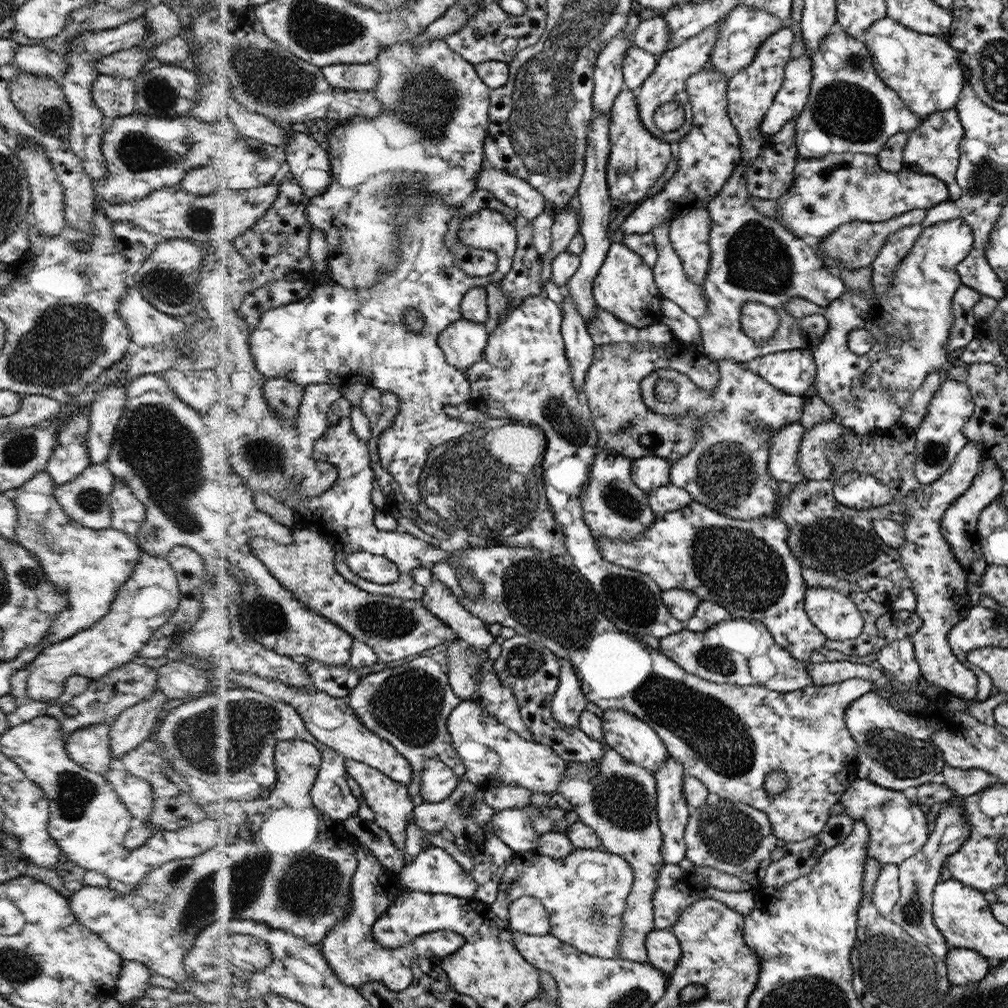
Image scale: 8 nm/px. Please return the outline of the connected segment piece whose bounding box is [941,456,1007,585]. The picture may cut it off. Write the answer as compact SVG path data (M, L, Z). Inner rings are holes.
M984 456L984 461L981 462L980 470L973 484L969 486L969 489L966 490L961 497L956 498L956 500L950 504L948 510L946 510L946 513L942 516L942 535L944 535L946 541L950 543L952 553L954 553L954 556L958 559L958 563L962 565L965 573L968 574L968 580L966 580L968 583L980 585L980 577L990 565L986 562L984 550L981 548L982 539L977 532L981 513L986 509L986 506L996 501L1006 488L1005 476L1002 474L1001 467L998 466L998 462L996 462L994 458L990 458L990 456Z

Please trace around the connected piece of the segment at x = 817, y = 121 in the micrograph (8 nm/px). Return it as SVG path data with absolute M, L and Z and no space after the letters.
M836 30L822 39L818 51L812 55L812 74L814 94L809 95L809 102L800 116L796 118L794 140L798 147L798 157L820 158L832 153L864 153L878 156L885 148L886 141L894 134L911 132L920 126L923 118L910 110L897 94L882 81L877 67L874 66L873 54L862 37L852 37L846 31Z

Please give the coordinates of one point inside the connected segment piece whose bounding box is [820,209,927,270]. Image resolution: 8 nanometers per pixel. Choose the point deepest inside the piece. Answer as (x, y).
(855, 245)

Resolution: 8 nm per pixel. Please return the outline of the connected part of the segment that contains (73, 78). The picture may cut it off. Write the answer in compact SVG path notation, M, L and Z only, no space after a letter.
M138 15L138 17L134 17L134 19L130 19L130 21L113 29L96 30L96 32L88 30L88 32L80 34L78 38L74 38L74 42L70 46L70 54L64 53L66 61L70 65L61 83L62 91L71 106L72 122L68 132L68 143L82 161L85 171L92 181L106 178L106 159L104 159L101 149L105 133L104 114L96 106L90 93L92 82L100 75L100 72L94 68L94 61L102 60L102 57L113 52L142 44L142 40L146 40L148 32L150 32L150 23L146 21L144 15Z

